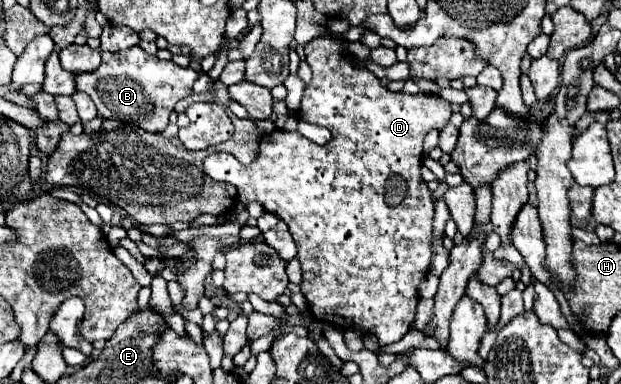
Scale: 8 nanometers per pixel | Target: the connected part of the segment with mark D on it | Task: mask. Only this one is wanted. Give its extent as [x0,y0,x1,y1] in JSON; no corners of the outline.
[203,33,451,345]

